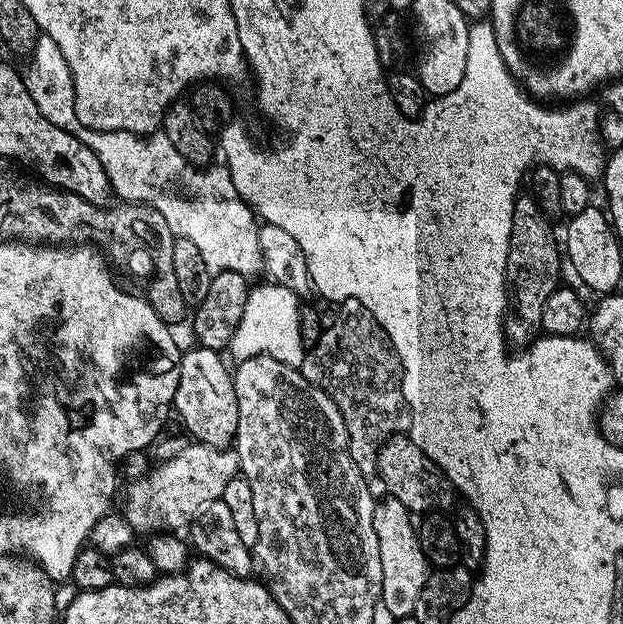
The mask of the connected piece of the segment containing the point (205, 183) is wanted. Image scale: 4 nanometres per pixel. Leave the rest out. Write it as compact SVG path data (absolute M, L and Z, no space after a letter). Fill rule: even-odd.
M39 33L36 48L28 55L28 62L30 67L24 70L24 77L32 100L36 100L36 108L40 108L40 112L52 120L56 128L64 128L76 135L81 142L88 144L88 148L92 148L92 152L96 152L100 164L104 164L111 191L117 197L119 194L123 203L156 208L174 235L192 240L192 244L200 248L200 256L204 256L204 264L208 264L211 275L240 272L240 276L250 280L253 274L263 273L259 223L254 211L236 192L236 184L232 184L232 176L225 165L210 164L203 168L187 162L176 144L172 144L172 140L161 132L139 136L123 130L89 130L82 126L76 116L72 72L68 68L68 60L64 60L64 52L56 48L56 40L52 40L52 36Z

